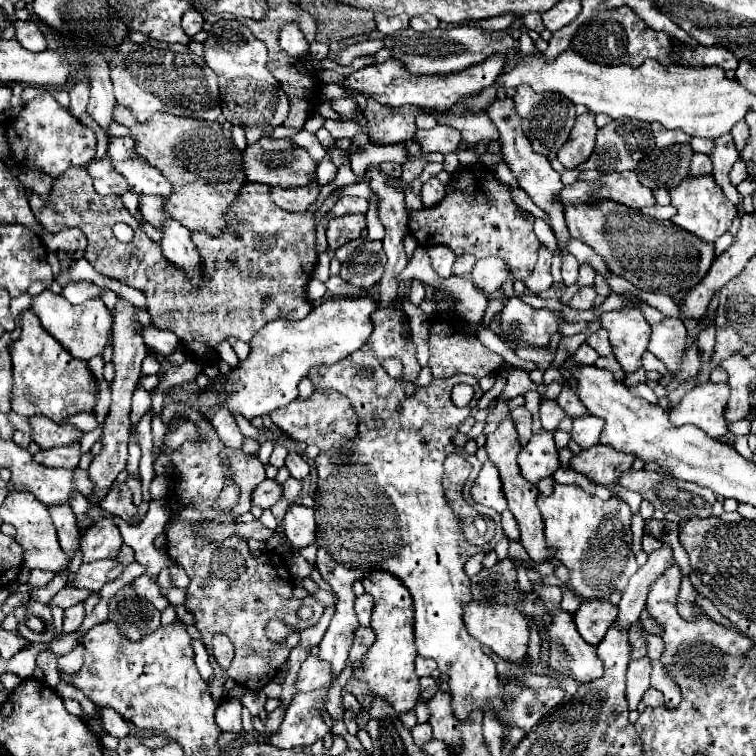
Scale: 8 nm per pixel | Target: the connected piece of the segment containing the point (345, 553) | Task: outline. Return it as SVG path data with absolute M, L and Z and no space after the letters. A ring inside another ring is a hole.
M399 307L391 313L377 309L373 317L375 331L361 349L335 365L311 369L309 373L315 387L327 387L343 393L361 421L359 437L349 443L353 449L349 463L335 467L331 463L331 453L325 451L315 457L319 475L313 507L317 519L317 569L337 595L337 611L323 641L319 643L319 659L329 663L335 679L341 675L347 663L347 649L351 647L351 631L359 625L353 611L351 585L353 581L363 579L363 573L371 569L387 569L401 577L413 597L417 653L433 659L439 671L447 675L453 697L453 715L459 721L467 721L475 707L479 707L483 713L493 711L495 719L503 727L519 727L529 733L531 727L545 717L545 713L561 704L565 691L559 687L525 687L525 693L519 697L505 697L505 683L499 681L493 659L487 657L479 641L467 633L463 621L465 607L471 601L469 577L465 575L463 565L469 557L485 553L497 545L503 537L501 516L491 508L474 503L474 509L479 512L485 510L483 516L495 521L497 529L495 537L485 547L469 545L461 533L461 523L445 503L441 485L443 461L447 455L463 453L463 449L453 443L453 435L469 417L483 391L479 389L479 381L475 377L469 377L469 381L433 379L427 389L417 389L413 397L405 397L401 381L383 371L383 361L391 357L399 357L403 361L403 381L415 383L421 371L415 359L413 343L405 343L401 339L401 319L403 311ZM366 350L370 350L369 359L363 359ZM365 367L373 369L373 377L357 377L357 373ZM455 383L467 383L475 389L475 397L463 409L455 407L451 401L451 389Z

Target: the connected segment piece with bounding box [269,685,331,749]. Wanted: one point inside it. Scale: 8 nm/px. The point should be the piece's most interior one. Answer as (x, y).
(303, 724)

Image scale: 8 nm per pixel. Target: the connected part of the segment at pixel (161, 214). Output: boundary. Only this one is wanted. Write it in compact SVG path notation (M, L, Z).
M139 195L139 209L143 213L143 217L147 219L147 223L151 223L153 227L163 225L163 221L169 217L165 207L163 207L163 197L155 197L155 195Z

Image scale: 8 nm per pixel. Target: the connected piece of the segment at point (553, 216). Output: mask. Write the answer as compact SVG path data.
M503 97L503 99L495 99L487 109L485 113L489 115L489 119L495 123L495 127L499 129L499 143L501 143L501 157L505 161L505 165L511 169L511 173L515 175L519 187L533 199L533 203L537 207L541 207L549 219L551 219L551 227L555 231L555 237L559 241L559 251L561 253L567 253L565 245L567 241L571 239L569 231L567 231L567 225L565 225L565 217L563 217L563 205L559 205L559 201L555 201L555 193L559 193L559 189L563 187L561 183L561 177L559 173L551 167L549 159L545 155L539 155L531 149L531 143L527 141L527 137L523 135L521 131L521 121L515 113L515 107L513 107L513 99L511 97Z

